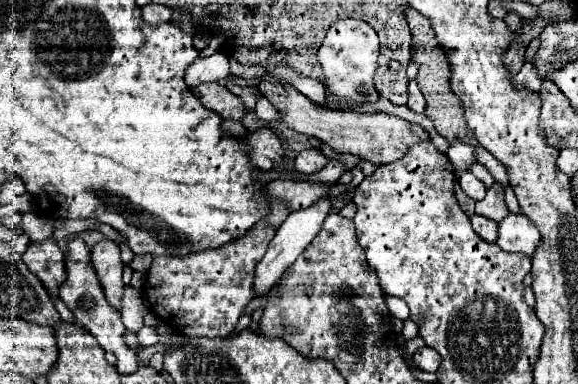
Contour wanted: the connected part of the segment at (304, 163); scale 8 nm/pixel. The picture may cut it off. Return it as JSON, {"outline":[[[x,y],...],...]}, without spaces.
{"outline":[[[305,149],[295,157],[295,169],[303,175],[309,175],[309,173],[323,169],[325,163],[327,163],[327,159],[319,149]]]}

